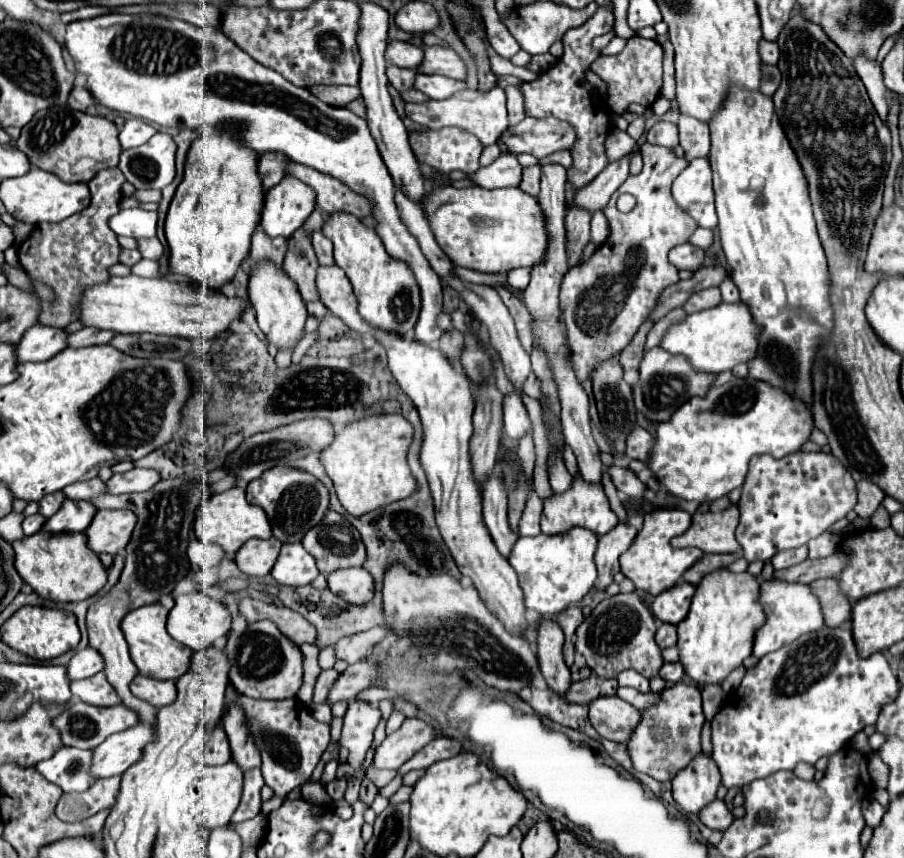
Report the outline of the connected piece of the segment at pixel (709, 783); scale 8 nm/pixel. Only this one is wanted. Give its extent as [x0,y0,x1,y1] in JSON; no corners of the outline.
[672,751,720,813]

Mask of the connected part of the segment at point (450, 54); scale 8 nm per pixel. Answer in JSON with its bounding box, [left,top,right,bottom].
[411,35,466,79]

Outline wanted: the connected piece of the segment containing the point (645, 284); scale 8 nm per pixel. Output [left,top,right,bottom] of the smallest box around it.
[560,143,698,381]

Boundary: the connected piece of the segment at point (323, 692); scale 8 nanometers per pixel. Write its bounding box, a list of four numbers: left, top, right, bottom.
[314,669,338,703]

